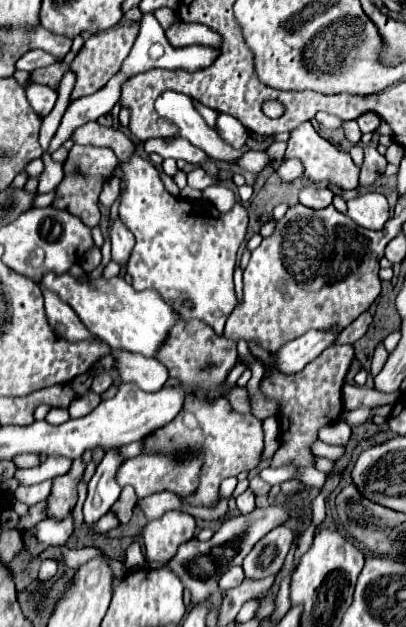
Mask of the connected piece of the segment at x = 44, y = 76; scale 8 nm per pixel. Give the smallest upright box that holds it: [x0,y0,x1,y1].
[32,62,66,90]

